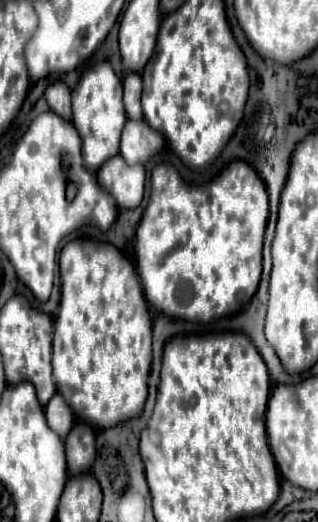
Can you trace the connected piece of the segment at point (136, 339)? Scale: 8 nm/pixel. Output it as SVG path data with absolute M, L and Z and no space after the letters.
M96 240L68 242L60 252L62 296L54 320L52 374L58 392L72 406L74 414L96 428L110 428L138 416L148 396L148 372L152 362L152 320L142 296L138 274L132 262L112 244Z

